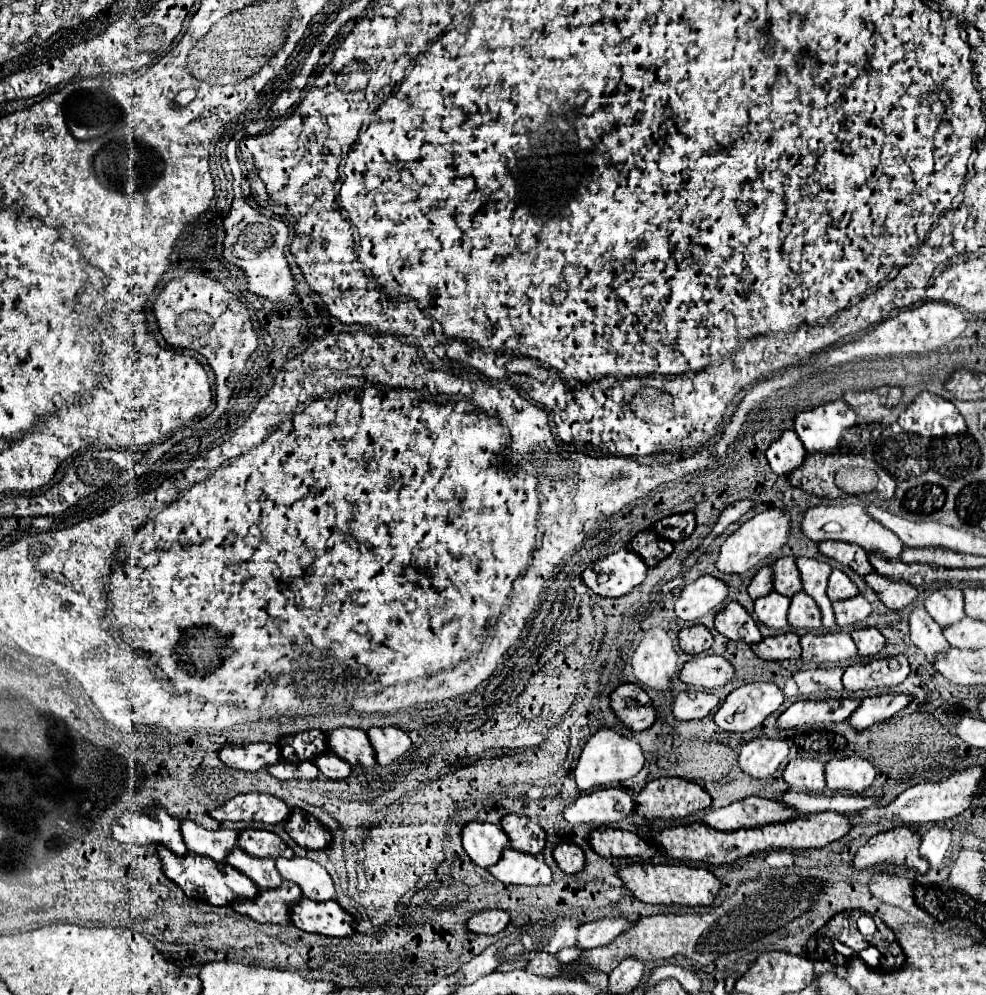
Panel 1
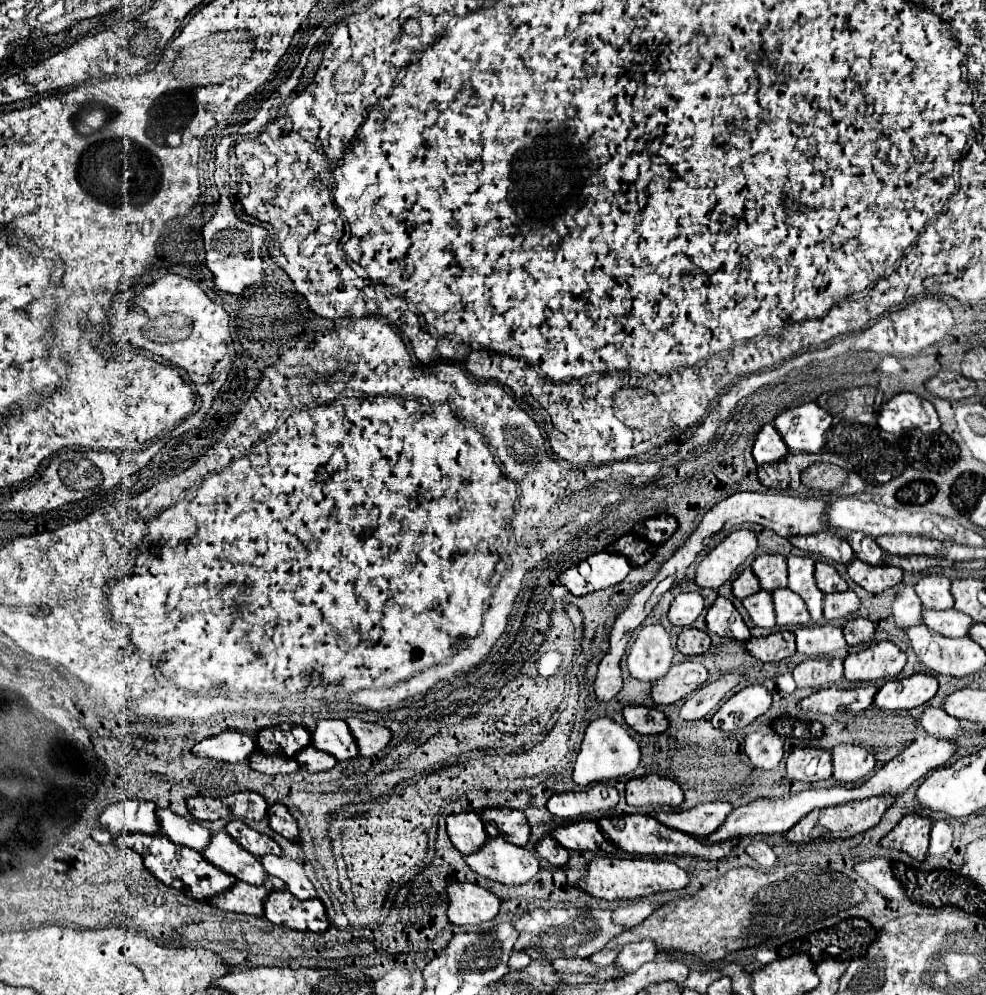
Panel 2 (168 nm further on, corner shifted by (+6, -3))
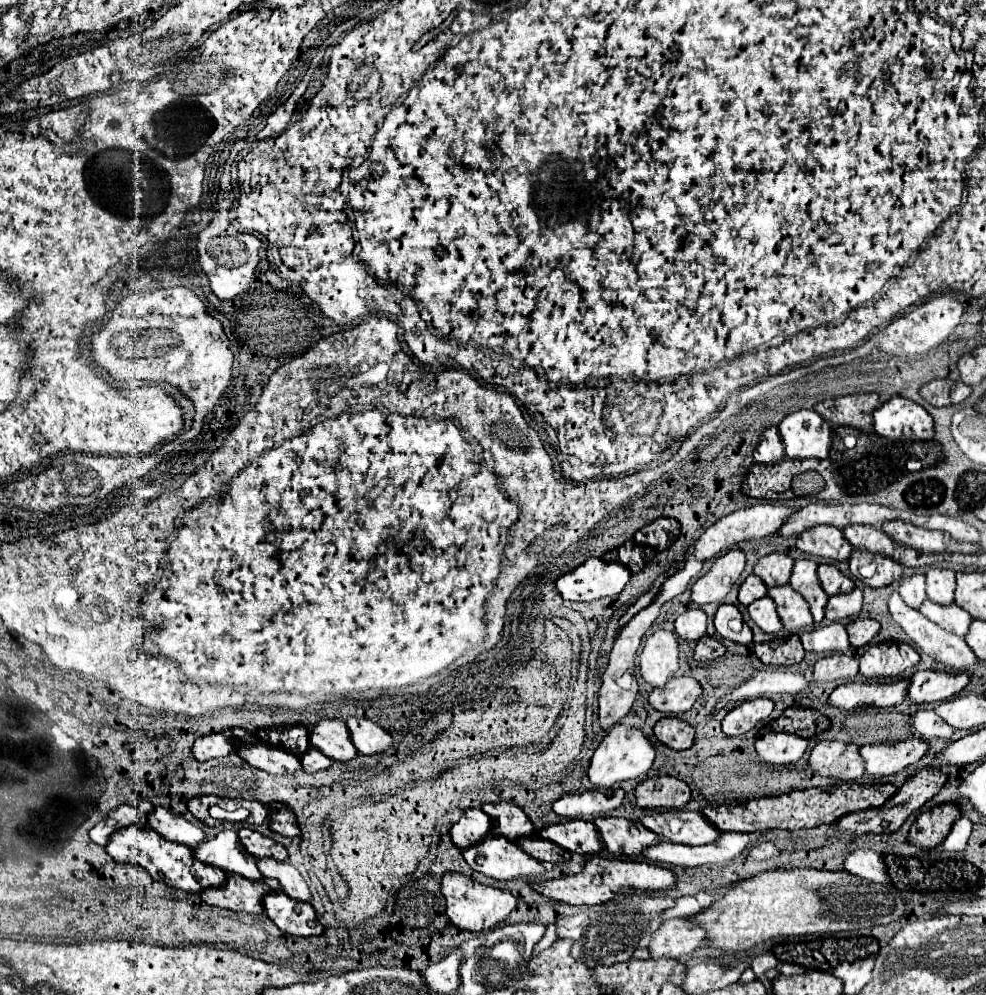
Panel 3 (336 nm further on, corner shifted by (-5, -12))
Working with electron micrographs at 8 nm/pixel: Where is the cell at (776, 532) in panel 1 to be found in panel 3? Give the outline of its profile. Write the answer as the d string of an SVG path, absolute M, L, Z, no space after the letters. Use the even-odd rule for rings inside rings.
M733 548L727 554L719 556L713 562L711 570L693 584L691 600L695 604L721 604L723 598L729 594L731 586L739 580L741 572L745 570L745 562L745 552L741 548Z

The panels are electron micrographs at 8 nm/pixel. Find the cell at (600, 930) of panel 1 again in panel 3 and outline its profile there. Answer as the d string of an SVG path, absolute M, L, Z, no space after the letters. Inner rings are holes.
M683 896L675 902L675 908L667 908L665 912L661 912L661 918L667 920L667 918L687 918L691 914L697 914L701 910L699 902L695 896Z

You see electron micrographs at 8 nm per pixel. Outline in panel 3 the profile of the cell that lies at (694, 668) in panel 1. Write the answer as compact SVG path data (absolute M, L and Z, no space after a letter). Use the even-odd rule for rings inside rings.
M671 678L667 686L655 688L649 694L649 702L655 710L665 714L687 712L695 700L703 694L703 686L695 678Z

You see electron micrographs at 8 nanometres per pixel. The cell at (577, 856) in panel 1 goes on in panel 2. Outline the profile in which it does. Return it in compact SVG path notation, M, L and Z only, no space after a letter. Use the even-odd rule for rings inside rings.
M550 835L542 837L542 839L536 843L536 851L538 851L544 859L548 859L552 865L564 865L564 863L568 861L568 851L566 851L562 845L558 845L556 839L550 837Z

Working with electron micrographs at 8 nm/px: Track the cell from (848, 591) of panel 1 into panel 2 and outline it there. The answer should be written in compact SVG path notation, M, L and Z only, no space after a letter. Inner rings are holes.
M818 561L814 565L814 577L816 577L816 585L822 593L842 593L842 591L848 591L848 585L846 581L838 575L838 571L828 565L828 563L822 563Z

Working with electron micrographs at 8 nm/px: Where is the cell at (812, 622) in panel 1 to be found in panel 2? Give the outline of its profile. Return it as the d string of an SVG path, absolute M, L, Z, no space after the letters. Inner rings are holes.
M782 587L772 591L772 601L776 611L776 623L780 627L796 627L810 623L810 615L804 601L792 589Z

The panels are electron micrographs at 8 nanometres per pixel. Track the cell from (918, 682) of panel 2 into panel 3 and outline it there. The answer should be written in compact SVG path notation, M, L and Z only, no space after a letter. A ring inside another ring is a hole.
M917 670L907 688L907 700L915 706L943 702L961 692L969 682L967 674L947 674L935 670Z

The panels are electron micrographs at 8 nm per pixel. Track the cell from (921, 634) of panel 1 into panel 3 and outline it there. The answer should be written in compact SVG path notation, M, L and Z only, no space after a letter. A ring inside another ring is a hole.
M915 574L909 580L905 580L899 588L899 594L903 598L903 602L915 610L919 610L919 606L923 604L923 600L927 598L925 594L925 576L923 574Z

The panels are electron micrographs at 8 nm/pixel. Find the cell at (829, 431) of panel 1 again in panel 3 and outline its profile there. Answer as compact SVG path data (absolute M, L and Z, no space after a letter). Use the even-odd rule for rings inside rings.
M799 410L795 414L789 414L787 418L781 420L779 428L779 436L785 444L785 454L787 458L827 458L829 456L829 448L831 448L831 426L829 422L825 422L815 410Z

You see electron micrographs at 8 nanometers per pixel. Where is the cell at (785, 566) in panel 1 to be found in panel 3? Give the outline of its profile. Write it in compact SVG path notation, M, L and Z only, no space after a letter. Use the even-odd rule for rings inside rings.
M773 552L773 554L763 556L755 564L753 574L759 576L767 588L775 588L775 586L789 584L791 570L793 570L793 558L779 554L779 552Z

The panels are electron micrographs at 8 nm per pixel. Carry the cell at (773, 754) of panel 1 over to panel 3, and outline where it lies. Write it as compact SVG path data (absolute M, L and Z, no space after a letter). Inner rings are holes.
M767 732L765 736L757 738L755 748L763 762L773 766L791 766L801 760L807 744L809 742L805 738L797 738L795 734Z

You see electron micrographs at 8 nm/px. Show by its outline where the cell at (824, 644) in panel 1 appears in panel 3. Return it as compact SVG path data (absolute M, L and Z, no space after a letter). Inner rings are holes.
M833 622L833 624L827 624L827 626L819 626L815 630L803 632L801 642L803 642L803 648L807 652L819 654L819 656L849 654L853 650L853 646L847 640L845 626L839 624L839 622Z

